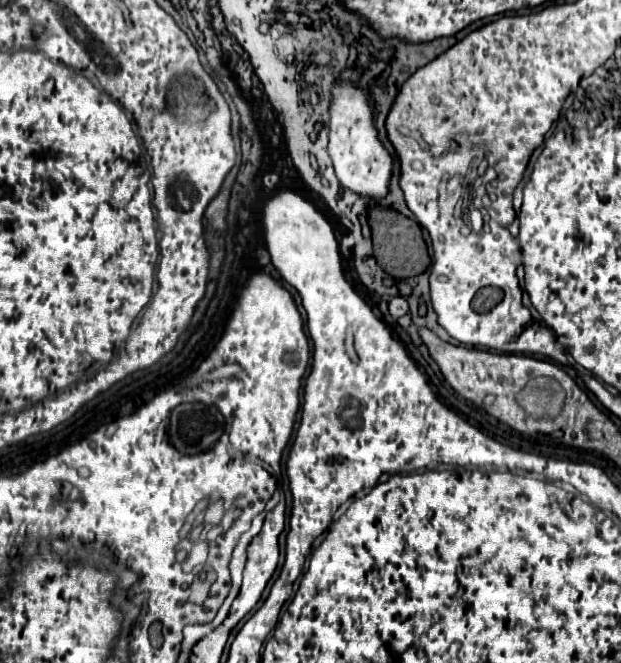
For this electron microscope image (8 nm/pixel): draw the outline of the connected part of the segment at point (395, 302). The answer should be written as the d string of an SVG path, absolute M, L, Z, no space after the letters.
M391 297L389 299L389 313L397 319L397 317L401 317L401 315L405 315L409 311L409 305L407 305L407 301L403 299L403 297Z

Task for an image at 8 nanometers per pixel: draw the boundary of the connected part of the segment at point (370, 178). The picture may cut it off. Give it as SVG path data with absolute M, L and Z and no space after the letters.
M335 85L329 127L329 155L341 185L375 201L385 197L393 163L391 155L385 151L377 137L369 97L365 97L361 89L353 89L353 85Z

